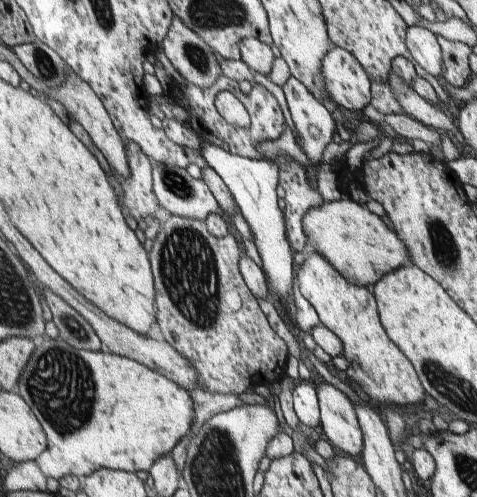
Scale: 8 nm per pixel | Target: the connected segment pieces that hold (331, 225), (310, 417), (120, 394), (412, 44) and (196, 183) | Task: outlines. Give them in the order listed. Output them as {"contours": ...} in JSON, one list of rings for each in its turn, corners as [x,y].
{"contours":[[[[347,196],[313,208],[305,216],[304,224],[312,248],[328,258],[330,264],[353,284],[374,284],[382,276],[413,264],[409,246],[402,238],[390,230],[382,218]]],[[[312,382],[298,384],[292,390],[294,412],[302,426],[311,432],[320,424],[319,401]]],[[[46,338],[37,348],[38,352],[33,353],[29,365],[25,368],[24,374],[21,376],[20,383],[17,386],[17,392],[20,397],[24,398],[41,422],[42,428],[45,429],[46,437],[48,438],[48,448],[42,452],[42,456],[38,456],[38,460],[34,460],[40,468],[40,472],[46,477],[52,477],[57,481],[68,474],[82,479],[84,476],[90,476],[92,472],[98,471],[98,468],[106,468],[120,471],[136,473],[138,471],[149,472],[150,468],[157,463],[162,456],[168,456],[177,446],[180,440],[184,440],[190,430],[192,430],[192,422],[194,422],[194,402],[190,398],[190,394],[178,386],[174,380],[170,380],[164,373],[155,372],[153,369],[148,369],[145,365],[139,364],[136,360],[131,360],[129,357],[122,357],[109,352],[77,350],[62,338]]],[[[407,26],[406,48],[414,60],[428,74],[439,78],[442,75],[442,52],[436,35],[428,28]]],[[[153,163],[153,190],[157,194],[158,201],[161,202],[161,208],[167,210],[172,215],[180,217],[187,217],[190,219],[204,220],[206,221],[210,215],[220,214],[225,216],[222,212],[220,202],[216,200],[213,193],[210,192],[210,188],[205,184],[203,180],[196,180],[188,174],[184,168],[178,168],[178,166],[170,166],[170,164],[158,164]]]]}

